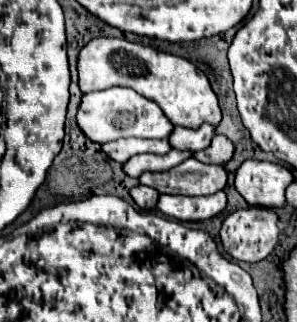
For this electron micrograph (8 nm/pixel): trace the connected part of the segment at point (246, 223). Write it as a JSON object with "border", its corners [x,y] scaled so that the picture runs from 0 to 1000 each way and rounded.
{"border":[[[835,643],[835,649],[788,655],[781,668],[768,668],[754,680],[747,711],[741,711],[741,742],[747,742],[761,786],[774,798],[788,798],[801,811],[828,811],[828,817],[896,804],[916,786],[916,773],[929,767],[936,730],[943,730],[936,674],[916,649],[896,649],[896,643]]]}

